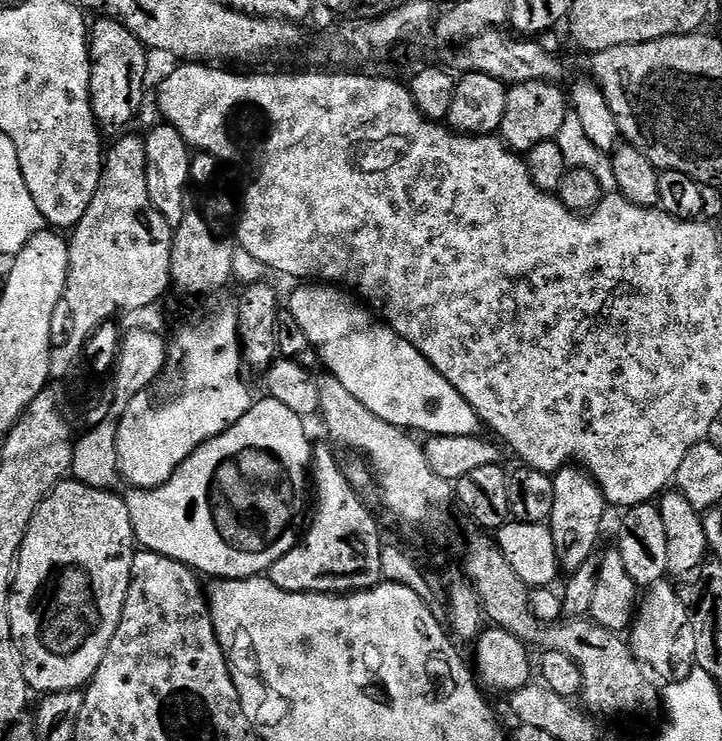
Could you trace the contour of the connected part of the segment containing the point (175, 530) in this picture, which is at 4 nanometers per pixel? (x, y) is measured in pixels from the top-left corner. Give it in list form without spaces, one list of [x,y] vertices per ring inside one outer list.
[[[271,398],[263,399],[257,399],[253,403],[252,409],[241,420],[234,422],[234,426],[230,426],[222,435],[207,440],[198,450],[194,450],[194,454],[190,454],[190,458],[186,458],[186,462],[182,462],[182,466],[178,466],[178,470],[174,470],[172,477],[162,486],[138,488],[125,493],[124,502],[128,511],[130,511],[130,522],[134,528],[136,543],[141,549],[157,552],[166,558],[174,558],[205,577],[207,577],[206,575],[212,576],[208,578],[244,580],[247,576],[267,573],[268,569],[274,566],[274,562],[278,562],[278,558],[282,558],[292,548],[296,547],[301,539],[302,529],[306,524],[306,516],[304,520],[304,499],[307,496],[309,499],[310,496],[310,469],[312,467],[314,444],[308,441],[308,432],[304,429],[305,421],[298,414],[281,402]]]

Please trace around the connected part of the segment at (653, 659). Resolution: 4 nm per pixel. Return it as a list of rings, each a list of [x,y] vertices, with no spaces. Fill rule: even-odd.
[[[662,579],[647,587],[628,634],[629,648],[641,667],[650,672],[652,670],[667,685],[684,681],[692,673],[696,660],[693,626],[689,622],[681,593],[670,583]]]

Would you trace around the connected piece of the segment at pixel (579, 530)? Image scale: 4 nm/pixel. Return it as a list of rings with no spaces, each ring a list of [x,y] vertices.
[[[579,466],[560,469],[552,476],[554,482],[554,514],[550,521],[554,550],[565,573],[571,574],[582,562],[593,559],[596,543],[600,540],[600,527],[604,524],[606,501],[591,476]]]

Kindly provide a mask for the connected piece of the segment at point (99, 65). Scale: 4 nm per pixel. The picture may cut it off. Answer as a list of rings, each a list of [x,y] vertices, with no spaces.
[[[100,18],[90,28],[90,51],[92,73],[90,74],[90,94],[96,123],[105,133],[123,133],[133,123],[137,123],[140,108],[146,99],[144,83],[148,80],[149,49],[126,26],[111,18]]]

